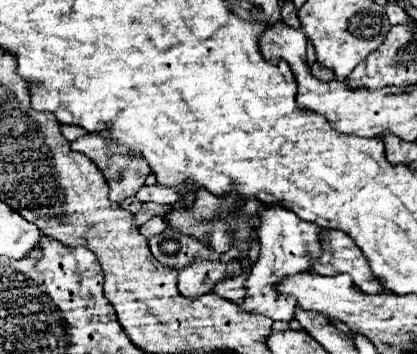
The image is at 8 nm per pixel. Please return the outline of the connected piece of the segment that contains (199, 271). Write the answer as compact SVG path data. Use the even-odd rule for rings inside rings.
M193 261L179 271L179 293L183 297L195 299L203 293L211 293L219 281L237 275L241 275L239 261Z

